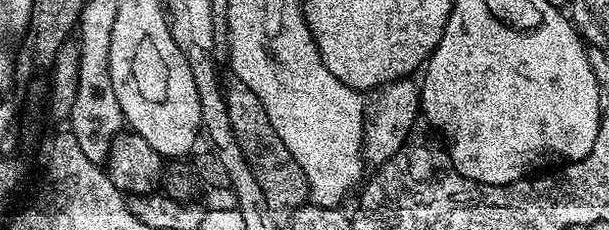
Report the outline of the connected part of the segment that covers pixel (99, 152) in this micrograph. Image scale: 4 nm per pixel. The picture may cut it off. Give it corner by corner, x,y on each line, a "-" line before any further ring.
78,22
77,44
79,46
79,71
77,91
71,105
71,113
67,122
69,131
75,135
83,155
92,162
104,164
108,160
110,143
122,132
124,117
119,101
111,84
110,45
112,22
87,23

